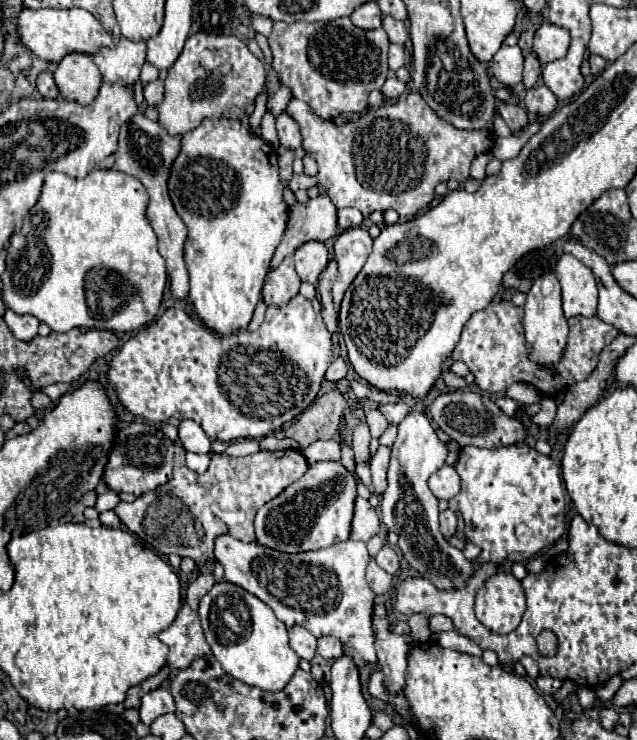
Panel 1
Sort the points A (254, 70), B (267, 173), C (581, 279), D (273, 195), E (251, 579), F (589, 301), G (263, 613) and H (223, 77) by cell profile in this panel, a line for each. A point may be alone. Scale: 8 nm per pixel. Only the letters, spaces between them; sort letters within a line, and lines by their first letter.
A H
B D
C F
E
G

